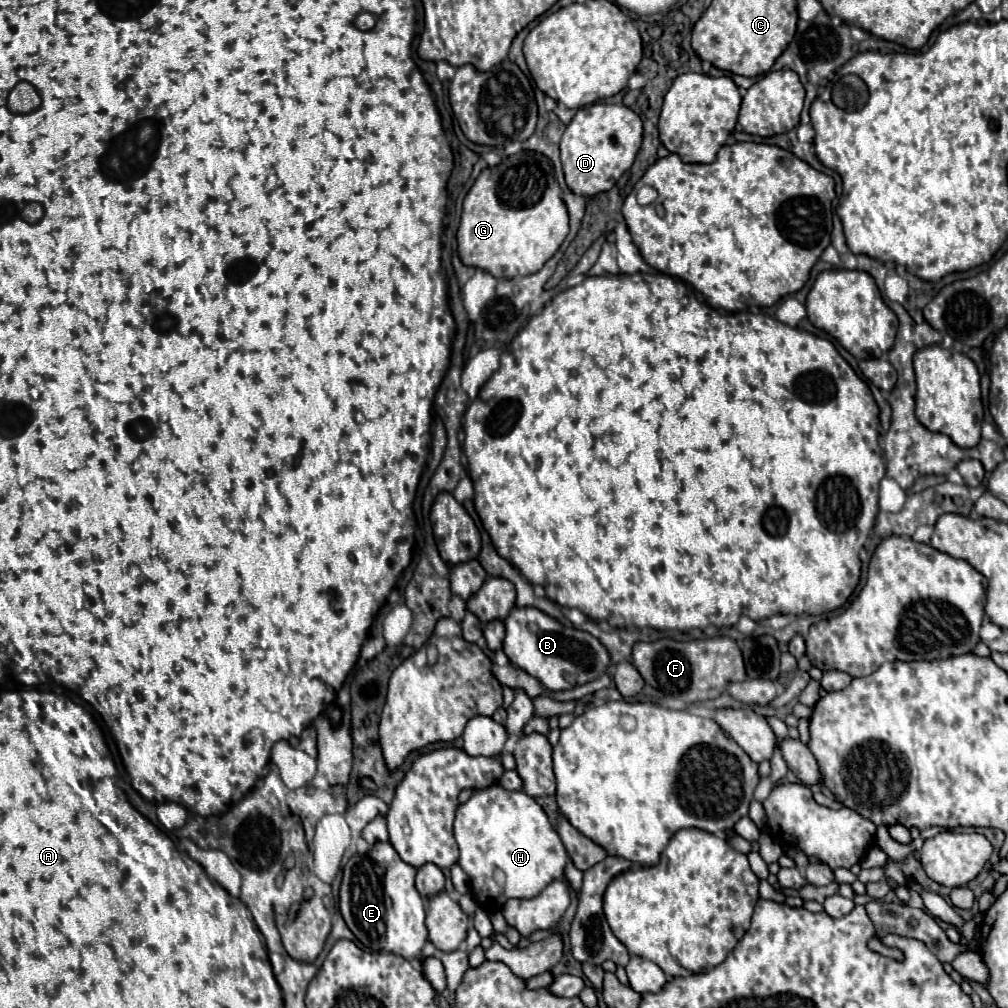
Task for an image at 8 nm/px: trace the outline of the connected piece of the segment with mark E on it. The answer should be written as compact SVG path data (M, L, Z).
M375 843L369 853L353 855L345 863L341 893L339 893L339 909L347 927L363 943L363 947L371 951L389 951L405 957L407 961L421 961L421 951L427 941L423 899L415 889L415 869L401 861L401 857L395 853L391 843Z

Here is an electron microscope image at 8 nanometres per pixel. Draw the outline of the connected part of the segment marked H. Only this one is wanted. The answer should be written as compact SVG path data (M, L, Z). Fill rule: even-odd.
M493 785L489 789L475 791L471 795L471 799L457 809L457 817L455 817L453 827L455 827L457 845L461 851L459 865L471 879L471 891L473 891L473 897L477 899L479 907L489 911L489 913L501 911L501 907L507 903L507 899L537 897L551 881L565 879L567 851L565 851L557 831L549 823L549 817L543 811L543 807L537 801L533 801L533 797L529 797L521 791L511 793L511 791L503 789L501 785ZM495 869L505 873L503 885L495 881Z

